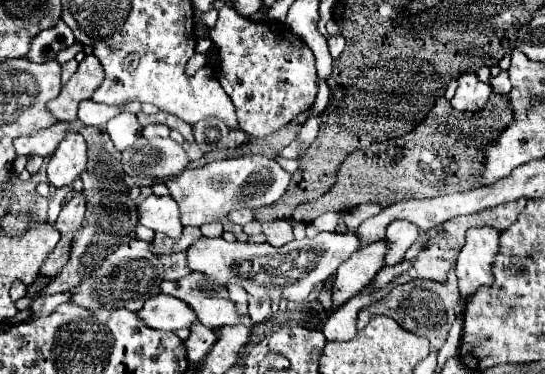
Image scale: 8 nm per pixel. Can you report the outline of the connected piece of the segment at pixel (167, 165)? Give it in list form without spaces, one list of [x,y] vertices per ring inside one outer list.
[[[139,136],[133,146],[121,154],[123,172],[127,176],[177,176],[187,168],[189,160],[183,148],[171,138],[143,138]]]

